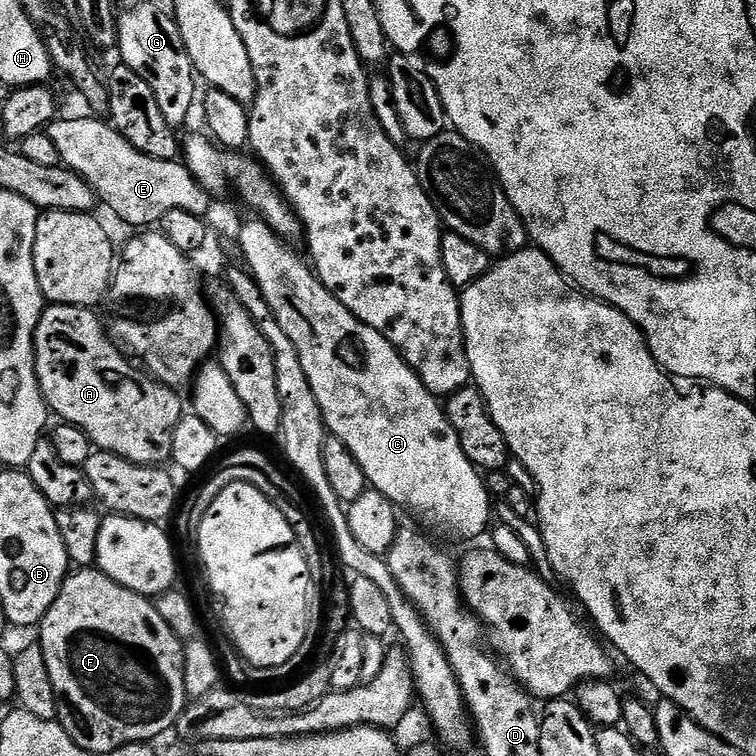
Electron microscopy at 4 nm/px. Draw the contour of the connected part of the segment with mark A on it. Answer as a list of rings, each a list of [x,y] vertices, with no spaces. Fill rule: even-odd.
[[[53,304],[40,315],[36,327],[36,377],[44,403],[55,415],[56,412],[60,415],[63,423],[78,426],[99,451],[113,452],[135,464],[167,465],[172,458],[176,424],[186,415],[185,401],[184,404],[180,401],[177,389],[160,383],[117,348],[108,337],[101,317],[94,313],[92,308]]]

